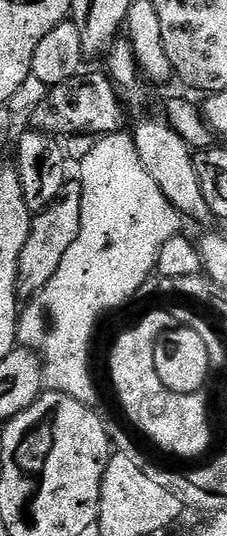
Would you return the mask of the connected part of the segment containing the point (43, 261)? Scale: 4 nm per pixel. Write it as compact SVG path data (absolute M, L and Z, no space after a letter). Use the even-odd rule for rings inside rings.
M65 179L62 190L58 190L58 198L50 202L41 212L35 213L30 226L30 238L26 238L26 246L22 246L22 254L18 258L18 278L16 279L16 295L20 298L36 296L54 273L58 271L58 262L66 255L66 250L78 238L78 230L82 226L82 186L79 179Z

